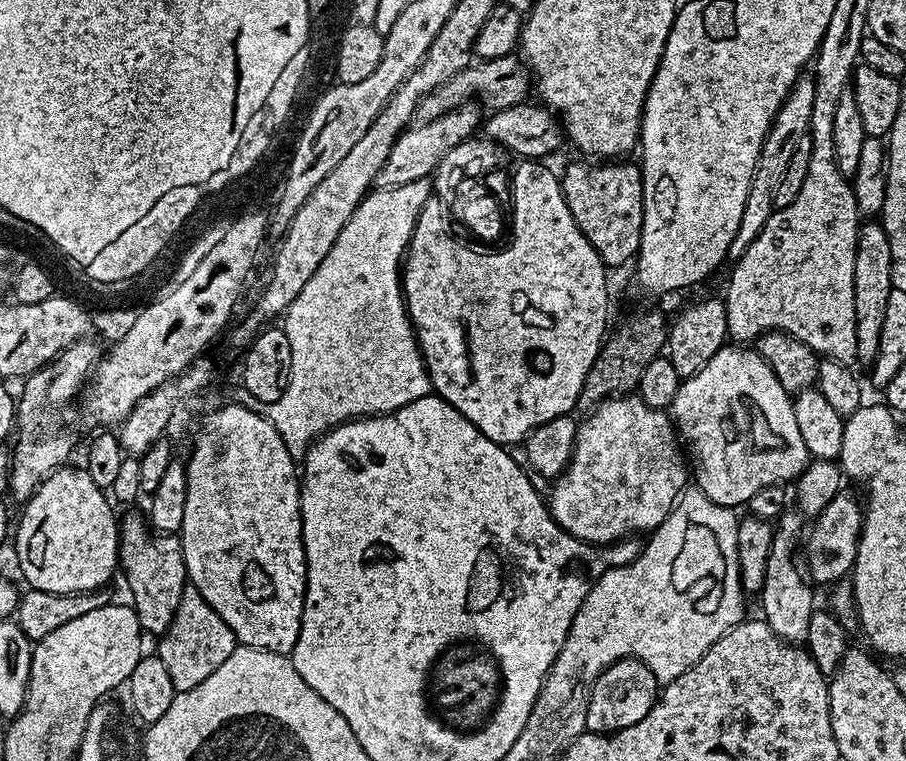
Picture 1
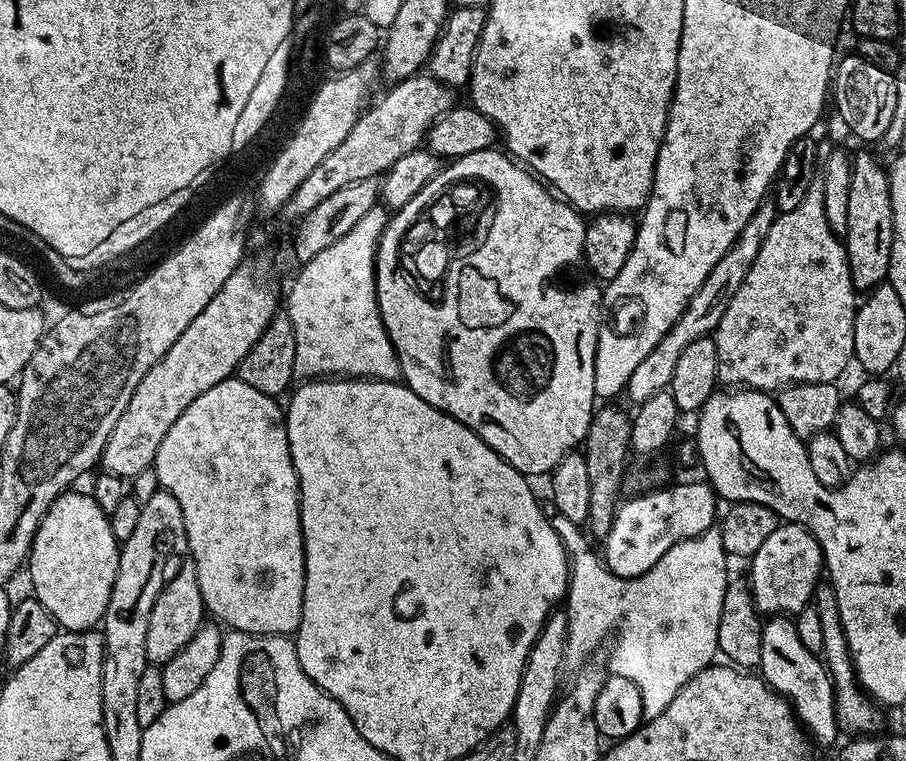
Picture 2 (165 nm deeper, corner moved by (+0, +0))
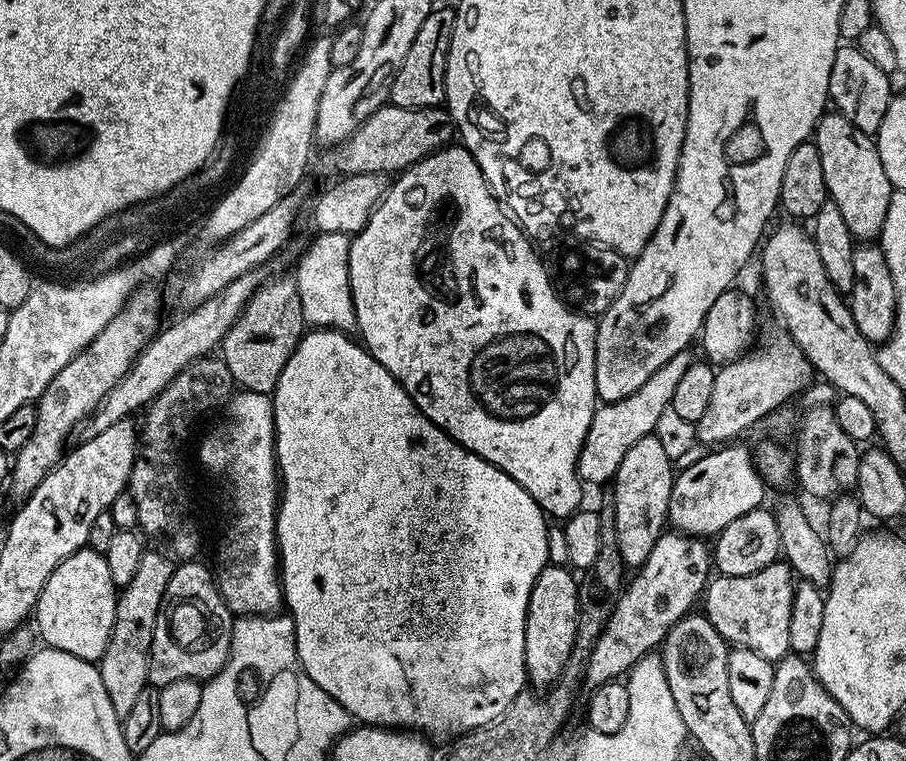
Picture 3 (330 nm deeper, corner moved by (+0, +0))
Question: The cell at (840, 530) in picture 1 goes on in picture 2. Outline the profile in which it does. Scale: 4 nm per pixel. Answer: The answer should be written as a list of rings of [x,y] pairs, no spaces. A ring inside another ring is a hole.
[[[777,523],[774,534],[762,542],[762,547],[750,557],[752,564],[752,576],[750,575],[750,587],[756,608],[762,614],[795,614],[809,607],[816,595],[816,586],[821,583],[824,567],[824,552],[820,543],[801,524]]]

